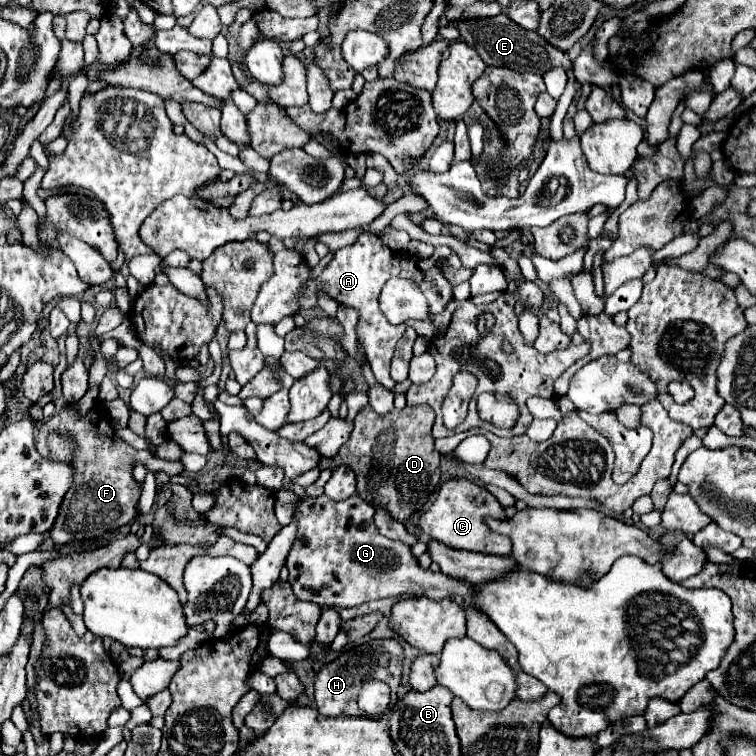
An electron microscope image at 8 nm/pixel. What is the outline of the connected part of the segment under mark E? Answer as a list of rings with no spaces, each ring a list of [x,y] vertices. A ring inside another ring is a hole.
[[[501,13],[497,17],[463,19],[463,21],[455,21],[453,25],[459,29],[461,41],[465,41],[469,47],[473,47],[481,55],[485,65],[509,67],[509,69],[515,69],[521,73],[539,73],[539,75],[547,73],[549,69],[555,69],[555,67],[563,67],[565,71],[573,69],[573,63],[565,51],[559,51],[553,45],[549,45],[539,33],[521,29],[505,13]]]

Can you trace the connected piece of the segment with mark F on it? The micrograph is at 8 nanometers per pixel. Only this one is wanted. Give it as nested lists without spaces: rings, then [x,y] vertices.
[[[97,403],[95,407],[97,409],[93,409],[87,417],[81,419],[75,417],[71,411],[63,409],[61,413],[53,415],[47,423],[39,427],[39,435],[36,437],[36,448],[45,457],[49,455],[49,445],[47,445],[49,433],[67,433],[69,439],[75,443],[73,461],[71,461],[71,465],[75,465],[73,483],[59,507],[59,515],[53,523],[53,529],[49,531],[55,545],[101,537],[109,531],[127,525],[131,519],[137,517],[137,503],[143,487],[133,479],[133,463],[135,459],[149,461],[151,453],[137,451],[127,443],[123,443],[109,425],[111,417],[107,415],[105,409],[101,409],[103,405]]]

